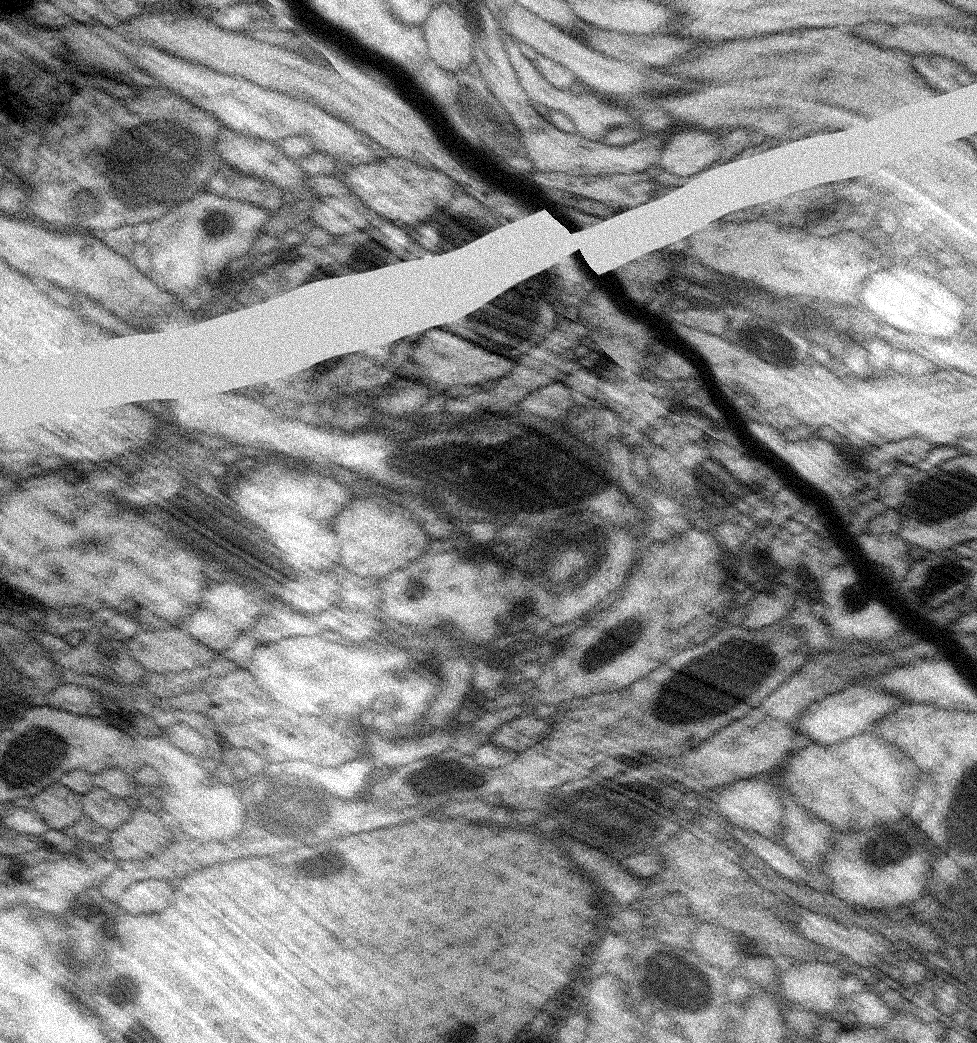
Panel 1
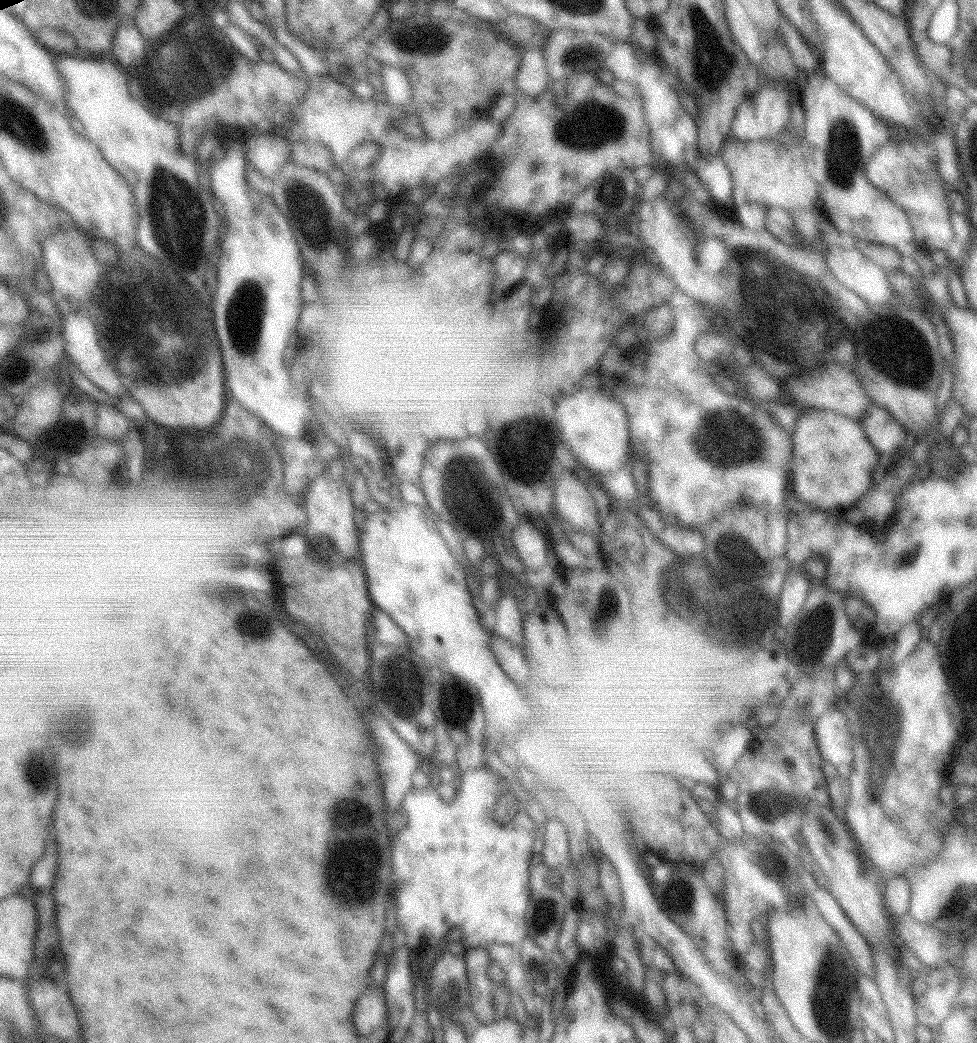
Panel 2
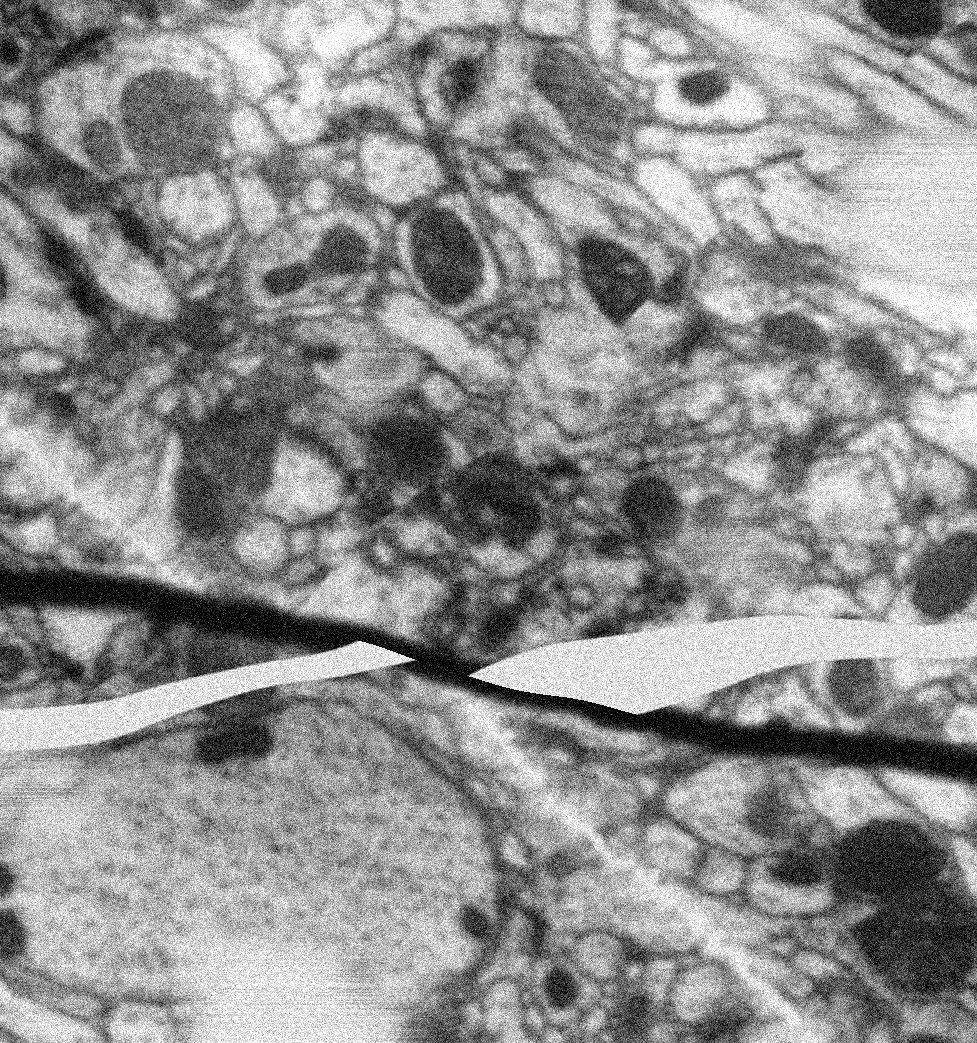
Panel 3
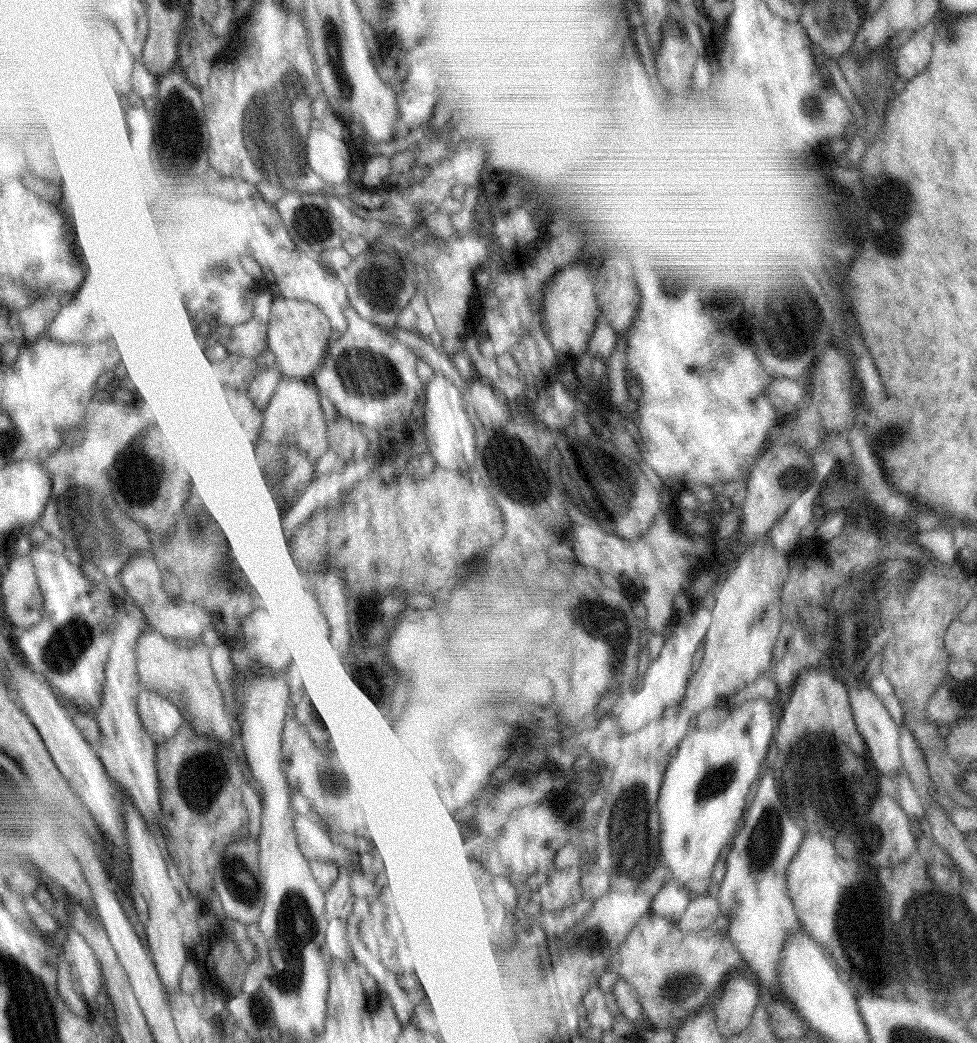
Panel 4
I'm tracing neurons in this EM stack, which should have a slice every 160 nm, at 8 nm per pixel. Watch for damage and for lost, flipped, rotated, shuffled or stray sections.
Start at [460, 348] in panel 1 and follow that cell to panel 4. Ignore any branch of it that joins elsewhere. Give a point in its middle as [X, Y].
[450, 437]

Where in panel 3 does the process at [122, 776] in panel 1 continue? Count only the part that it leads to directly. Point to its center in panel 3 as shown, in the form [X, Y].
[22, 613]

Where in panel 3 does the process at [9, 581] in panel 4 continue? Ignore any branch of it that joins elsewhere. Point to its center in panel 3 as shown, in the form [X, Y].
[672, 42]

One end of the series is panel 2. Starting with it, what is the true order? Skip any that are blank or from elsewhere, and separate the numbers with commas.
2, 4, 3, 1

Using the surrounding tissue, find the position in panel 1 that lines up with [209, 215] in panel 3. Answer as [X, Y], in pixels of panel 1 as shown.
[206, 243]

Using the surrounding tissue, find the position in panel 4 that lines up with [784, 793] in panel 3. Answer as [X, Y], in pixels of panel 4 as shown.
[811, 799]

